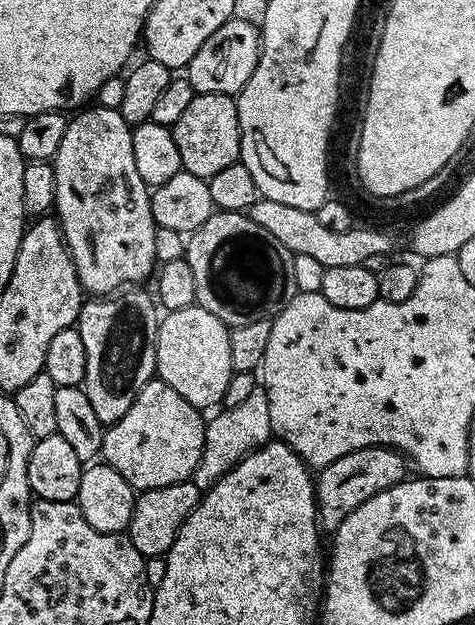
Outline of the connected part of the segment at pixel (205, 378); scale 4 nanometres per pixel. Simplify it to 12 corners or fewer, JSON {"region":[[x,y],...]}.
{"region":[[194,302],[157,326],[156,375],[199,410],[225,399],[230,325]]}

